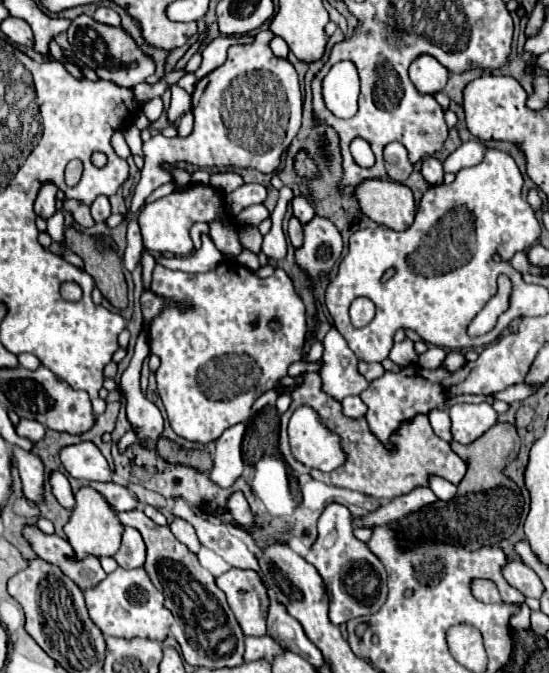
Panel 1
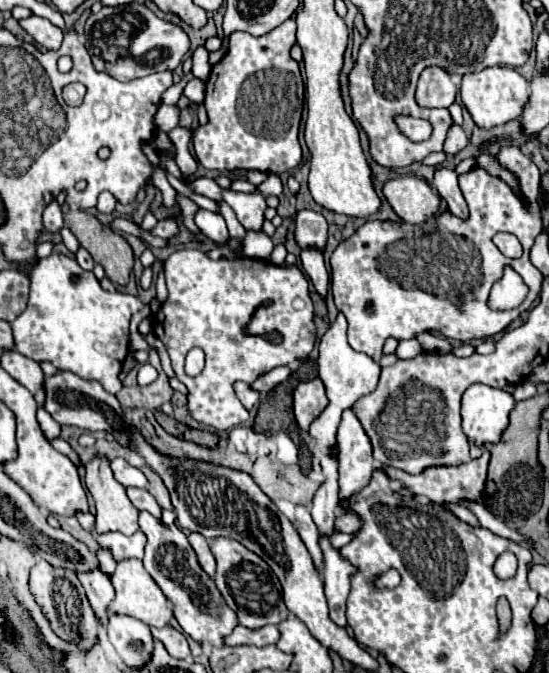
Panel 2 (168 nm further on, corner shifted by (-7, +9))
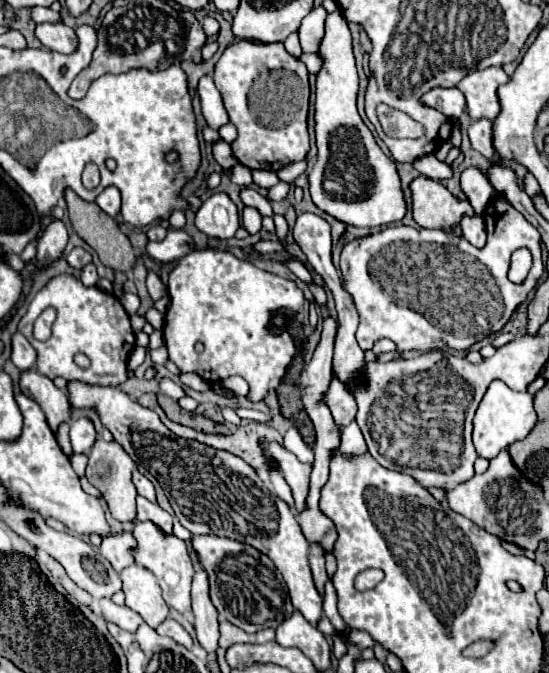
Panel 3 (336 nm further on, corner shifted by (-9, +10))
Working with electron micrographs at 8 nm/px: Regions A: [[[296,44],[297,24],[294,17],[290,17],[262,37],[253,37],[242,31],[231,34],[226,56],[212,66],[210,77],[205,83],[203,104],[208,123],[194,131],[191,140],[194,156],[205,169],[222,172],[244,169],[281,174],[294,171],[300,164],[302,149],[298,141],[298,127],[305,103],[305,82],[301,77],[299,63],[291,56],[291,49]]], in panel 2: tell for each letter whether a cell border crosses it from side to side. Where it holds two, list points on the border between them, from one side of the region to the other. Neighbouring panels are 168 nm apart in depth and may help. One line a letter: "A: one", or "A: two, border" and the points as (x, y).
A: one

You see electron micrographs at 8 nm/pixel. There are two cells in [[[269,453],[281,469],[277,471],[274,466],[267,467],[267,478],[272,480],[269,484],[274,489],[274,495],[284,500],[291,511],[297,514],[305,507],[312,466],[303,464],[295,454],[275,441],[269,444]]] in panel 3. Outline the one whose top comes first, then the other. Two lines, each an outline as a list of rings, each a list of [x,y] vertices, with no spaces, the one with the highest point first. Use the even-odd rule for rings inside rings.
[[[275,441],[269,444],[269,453],[278,462],[282,477],[286,479],[289,488],[292,489],[295,503],[294,514],[297,514],[305,507],[312,466],[309,463],[303,464],[295,454]]]
[[[269,465],[267,467],[267,478],[270,477],[272,483],[270,486],[274,489],[274,495],[284,500],[291,511],[295,511],[295,503],[293,501],[292,489],[289,488],[286,479],[282,477],[281,471],[277,471],[274,466]]]

